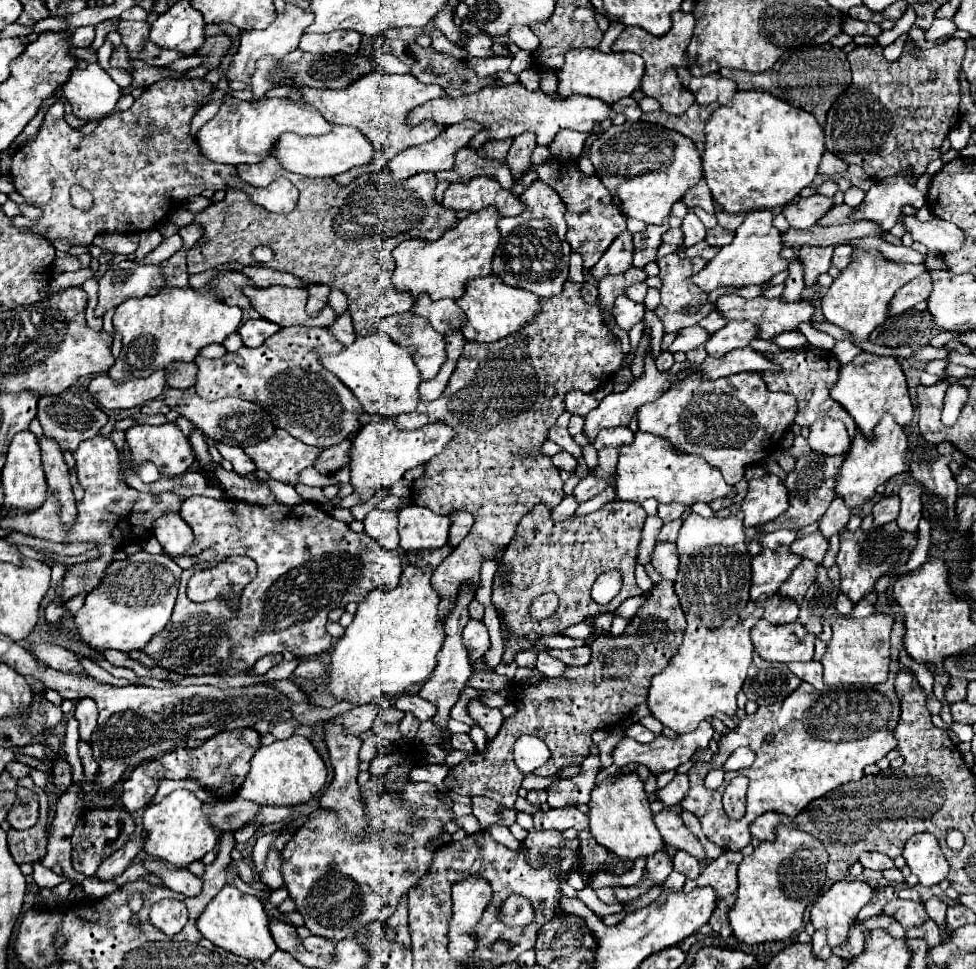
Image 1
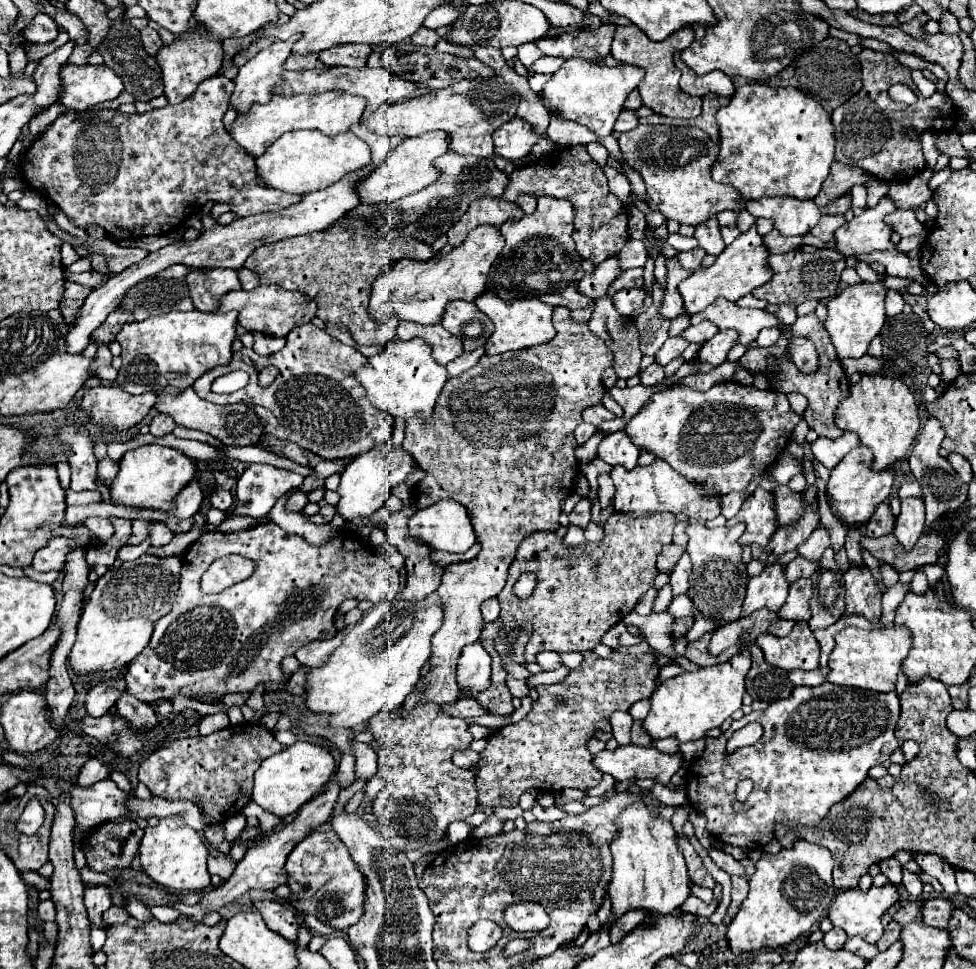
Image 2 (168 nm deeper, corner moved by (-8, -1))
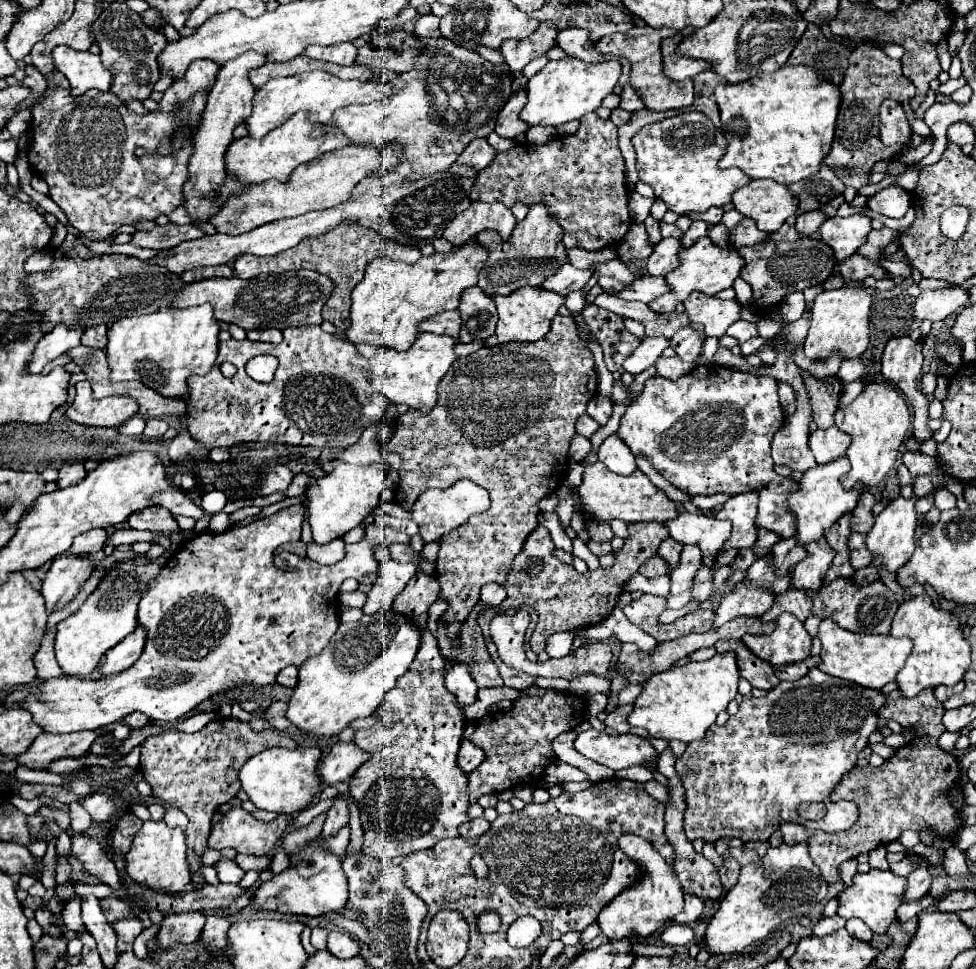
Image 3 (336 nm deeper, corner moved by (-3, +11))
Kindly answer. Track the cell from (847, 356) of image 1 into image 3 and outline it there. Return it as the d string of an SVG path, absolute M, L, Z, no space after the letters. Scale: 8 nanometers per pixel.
M860 358L848 360L848 362L844 360L842 366L840 366L840 372L838 372L838 380L840 380L842 384L848 384L848 382L860 378L862 374L864 374L864 364L860 362Z

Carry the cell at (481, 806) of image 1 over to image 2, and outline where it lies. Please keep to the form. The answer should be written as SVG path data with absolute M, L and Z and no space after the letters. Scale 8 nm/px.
M489 816L481 826L477 826L473 830L473 836L475 838L483 838L483 836L489 836L489 834L499 834L503 830L503 820L499 820L497 816Z

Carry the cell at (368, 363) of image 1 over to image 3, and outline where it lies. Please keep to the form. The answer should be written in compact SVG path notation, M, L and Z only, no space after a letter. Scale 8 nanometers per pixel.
M422 332L408 352L398 352L394 348L378 348L374 358L370 360L372 384L378 392L382 392L394 404L406 404L420 412L430 412L436 406L436 390L452 362L456 360L454 346L456 338L448 334L428 334Z

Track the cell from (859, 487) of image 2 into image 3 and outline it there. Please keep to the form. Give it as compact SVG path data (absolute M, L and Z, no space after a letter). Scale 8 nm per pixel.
M842 456L830 464L820 464L806 470L804 476L798 480L796 490L788 496L788 510L796 516L796 546L820 540L820 536L824 536L824 530L830 528L844 512L852 512L862 490L854 488L846 492L842 488L840 476L846 472L848 472L848 458Z

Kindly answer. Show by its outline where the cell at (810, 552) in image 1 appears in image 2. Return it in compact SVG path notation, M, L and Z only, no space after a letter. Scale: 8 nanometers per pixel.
M797 556L797 558L793 558L789 564L787 564L787 568L785 568L785 576L787 576L787 580L789 582L795 582L795 580L799 580L799 578L807 578L807 576L811 576L813 572L817 572L817 560L807 560L807 558L803 558L803 556Z

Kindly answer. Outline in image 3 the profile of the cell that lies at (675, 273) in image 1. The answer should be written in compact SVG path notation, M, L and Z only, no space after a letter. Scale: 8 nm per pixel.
M646 276L646 278L634 280L634 284L624 288L624 292L608 292L608 294L618 296L622 300L640 300L640 302L648 304L648 302L656 300L658 296L662 296L664 292L668 292L668 284L662 276L658 276L658 278Z

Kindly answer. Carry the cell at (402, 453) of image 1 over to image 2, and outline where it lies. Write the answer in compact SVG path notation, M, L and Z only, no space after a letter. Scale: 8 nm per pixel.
M395 442L377 444L369 452L353 458L347 464L347 468L341 472L341 484L337 488L337 492L341 494L339 514L345 520L351 520L355 516L373 514L377 508L381 508L385 504L385 500L391 494L391 488L395 484L403 482L409 474L415 474L417 470L419 470L417 460L413 460L413 456L403 450L403 446L399 446Z

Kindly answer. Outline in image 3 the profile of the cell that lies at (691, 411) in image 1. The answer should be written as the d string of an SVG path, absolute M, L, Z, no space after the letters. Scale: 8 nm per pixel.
M706 364L696 366L692 372L674 382L662 376L652 376L650 380L646 380L642 394L628 406L626 414L622 416L616 436L624 440L634 456L648 460L672 486L686 492L688 496L712 496L718 492L758 492L756 528L776 532L782 540L786 540L796 534L794 516L788 512L786 504L786 496L796 488L796 484L790 478L782 478L774 472L770 444L780 424L784 424L784 412L778 400L776 378L756 376L718 364Z

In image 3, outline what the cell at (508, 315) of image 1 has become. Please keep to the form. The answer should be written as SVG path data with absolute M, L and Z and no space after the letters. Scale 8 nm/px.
M524 286L510 296L494 296L496 308L498 308L498 326L492 338L488 338L488 346L498 346L504 342L536 342L540 340L548 330L552 318L558 314L558 308L564 304L564 296L544 292L544 288L532 288Z

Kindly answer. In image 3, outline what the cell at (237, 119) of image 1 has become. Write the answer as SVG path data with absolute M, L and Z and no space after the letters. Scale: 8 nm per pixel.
M320 70L304 72L290 78L272 78L270 82L266 82L264 88L256 92L252 116L246 120L246 126L252 138L264 138L270 130L282 126L296 112L306 112L310 120L330 126L334 110L350 106L350 104L366 104L374 100L384 100L384 92L380 90L378 82L340 80L338 76L332 76Z

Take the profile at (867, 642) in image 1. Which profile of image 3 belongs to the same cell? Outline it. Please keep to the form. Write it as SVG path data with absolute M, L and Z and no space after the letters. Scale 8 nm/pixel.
M824 618L818 626L818 638L822 642L822 652L820 658L822 662L818 664L818 668L830 676L854 682L858 686L864 688L872 688L872 690L880 690L882 686L886 686L888 682L892 682L896 678L896 674L900 672L900 668L904 668L906 658L912 652L912 642L908 638L892 638L892 636L876 636L876 634L854 634L848 630L842 630L838 624L834 624L832 620Z

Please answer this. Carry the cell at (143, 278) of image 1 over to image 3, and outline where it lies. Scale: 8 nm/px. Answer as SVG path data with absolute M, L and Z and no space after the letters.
M94 326L84 330L82 334L82 344L90 348L106 348L108 344L108 326Z

